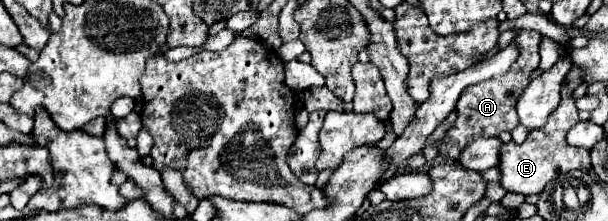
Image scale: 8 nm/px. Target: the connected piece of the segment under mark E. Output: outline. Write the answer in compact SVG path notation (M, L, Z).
M573 65L573 69L565 77L565 85L561 89L561 103L555 109L555 113L549 117L545 127L533 129L521 145L517 145L513 141L501 145L501 159L499 159L501 179L499 179L499 183L507 191L521 193L521 195L537 195L537 193L543 191L543 187L551 179L555 179L561 173L567 173L567 171L573 171L573 169L581 169L581 171L591 169L589 151L579 149L579 147L571 147L571 145L567 145L567 139L565 139L567 131L579 121L579 111L575 107L573 91L581 83L583 83L583 69L577 69L577 65Z

